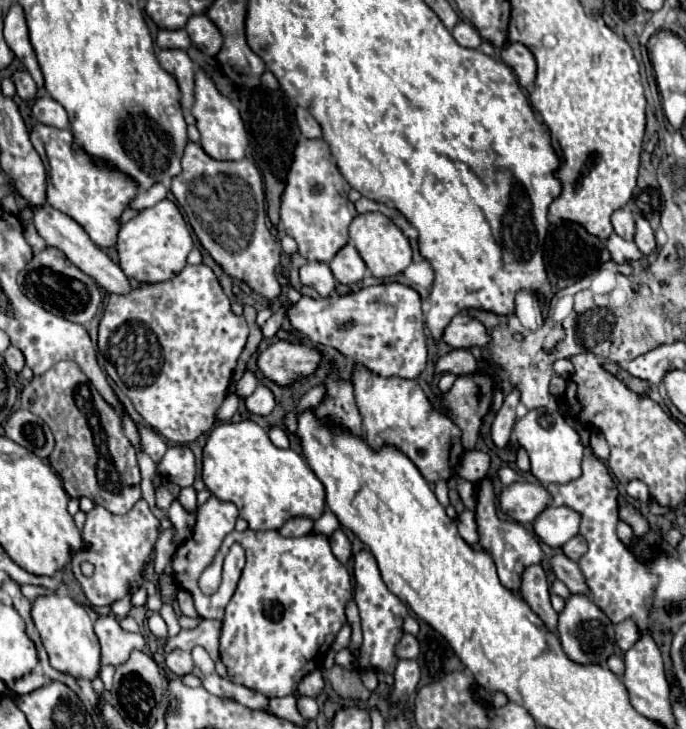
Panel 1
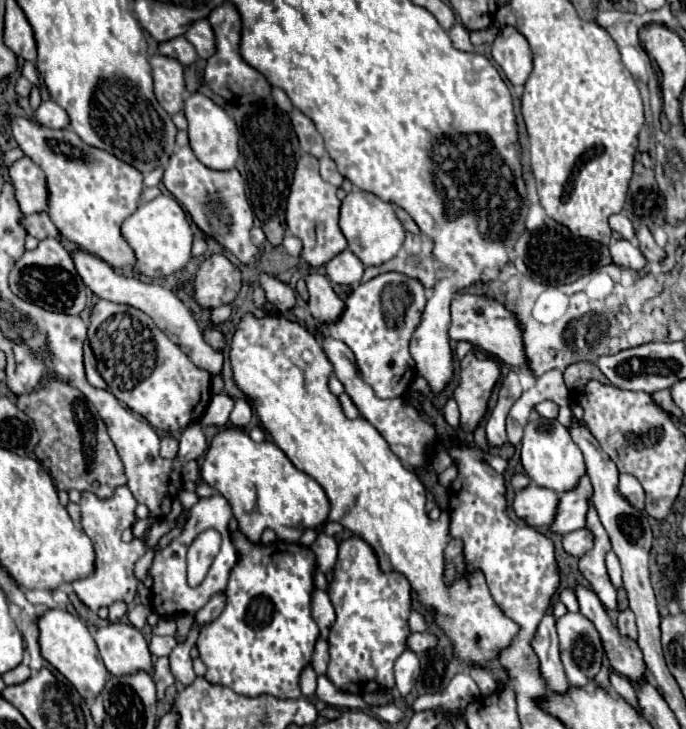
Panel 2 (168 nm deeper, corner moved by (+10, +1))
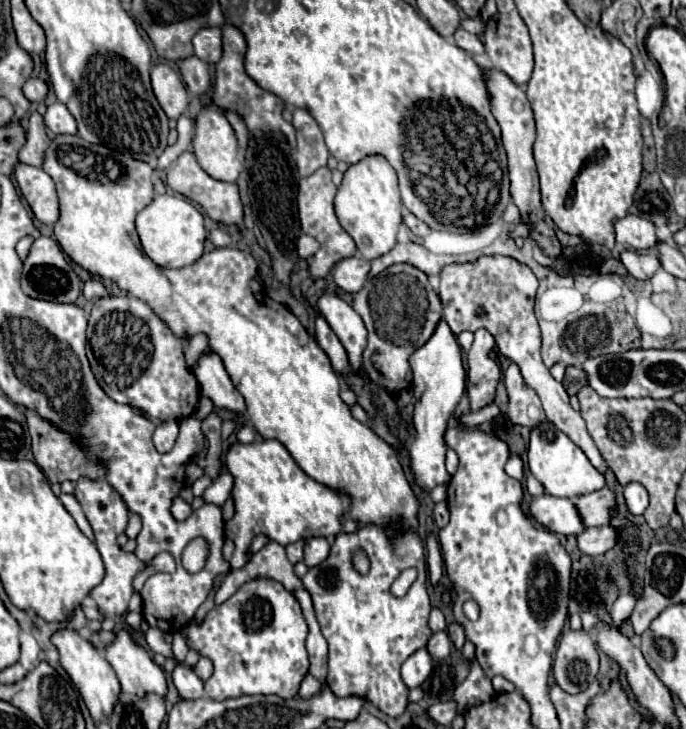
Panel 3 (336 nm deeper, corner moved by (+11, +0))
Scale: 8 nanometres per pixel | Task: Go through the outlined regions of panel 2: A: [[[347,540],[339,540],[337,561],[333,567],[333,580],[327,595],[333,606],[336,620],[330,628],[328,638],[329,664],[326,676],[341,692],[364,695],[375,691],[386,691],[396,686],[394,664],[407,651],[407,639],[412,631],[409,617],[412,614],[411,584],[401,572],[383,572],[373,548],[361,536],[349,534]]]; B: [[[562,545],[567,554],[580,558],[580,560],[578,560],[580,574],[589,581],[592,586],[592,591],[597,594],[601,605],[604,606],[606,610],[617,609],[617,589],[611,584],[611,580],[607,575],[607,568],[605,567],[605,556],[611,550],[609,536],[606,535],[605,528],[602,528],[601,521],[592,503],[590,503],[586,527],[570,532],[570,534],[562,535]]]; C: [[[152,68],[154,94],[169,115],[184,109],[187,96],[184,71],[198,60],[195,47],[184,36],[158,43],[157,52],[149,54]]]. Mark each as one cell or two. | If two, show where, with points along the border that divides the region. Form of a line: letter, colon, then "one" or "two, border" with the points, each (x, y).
A: one
B: two, border (586, 526), (593, 535), (593, 544), (590, 549), (579, 557)
C: two, border (157, 52), (173, 57), (184, 68)

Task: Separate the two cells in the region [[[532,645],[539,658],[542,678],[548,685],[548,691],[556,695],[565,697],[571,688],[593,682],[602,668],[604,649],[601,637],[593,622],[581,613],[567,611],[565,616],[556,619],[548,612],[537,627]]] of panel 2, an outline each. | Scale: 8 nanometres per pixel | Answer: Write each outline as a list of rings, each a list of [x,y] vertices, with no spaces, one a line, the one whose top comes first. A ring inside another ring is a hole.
[[[567,611],[565,616],[556,619],[556,630],[558,634],[560,659],[565,669],[565,675],[571,688],[585,686],[593,682],[597,676],[604,657],[601,637],[593,622],[581,613]]]
[[[551,612],[541,619],[532,645],[539,658],[542,678],[548,685],[548,691],[567,696],[571,687],[560,659],[556,618]]]

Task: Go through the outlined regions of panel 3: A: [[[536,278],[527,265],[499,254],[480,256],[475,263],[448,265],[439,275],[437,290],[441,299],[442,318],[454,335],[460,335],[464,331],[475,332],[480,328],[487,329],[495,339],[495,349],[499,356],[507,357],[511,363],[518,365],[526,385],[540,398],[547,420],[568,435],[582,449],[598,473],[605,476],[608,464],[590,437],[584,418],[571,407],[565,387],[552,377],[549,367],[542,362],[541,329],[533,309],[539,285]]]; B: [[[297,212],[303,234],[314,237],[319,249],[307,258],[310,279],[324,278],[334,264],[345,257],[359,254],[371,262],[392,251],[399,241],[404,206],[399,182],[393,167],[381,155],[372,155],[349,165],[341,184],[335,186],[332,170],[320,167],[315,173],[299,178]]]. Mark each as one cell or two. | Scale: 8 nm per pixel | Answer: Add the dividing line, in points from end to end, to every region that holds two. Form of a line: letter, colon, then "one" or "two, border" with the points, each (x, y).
A: one
B: two, border (338, 187), (332, 202), (335, 216), (341, 228), (353, 241), (358, 252)

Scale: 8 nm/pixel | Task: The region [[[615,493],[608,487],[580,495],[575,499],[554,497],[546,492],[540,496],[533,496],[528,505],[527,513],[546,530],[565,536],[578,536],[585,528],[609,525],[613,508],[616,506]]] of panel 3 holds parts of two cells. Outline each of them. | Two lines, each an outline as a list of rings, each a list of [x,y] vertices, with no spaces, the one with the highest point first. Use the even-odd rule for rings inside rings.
[[[608,487],[580,495],[571,499],[585,528],[609,525],[613,508],[615,508],[615,493]]]
[[[546,492],[533,496],[527,513],[546,530],[565,536],[578,536],[585,529],[570,498],[554,497]]]

